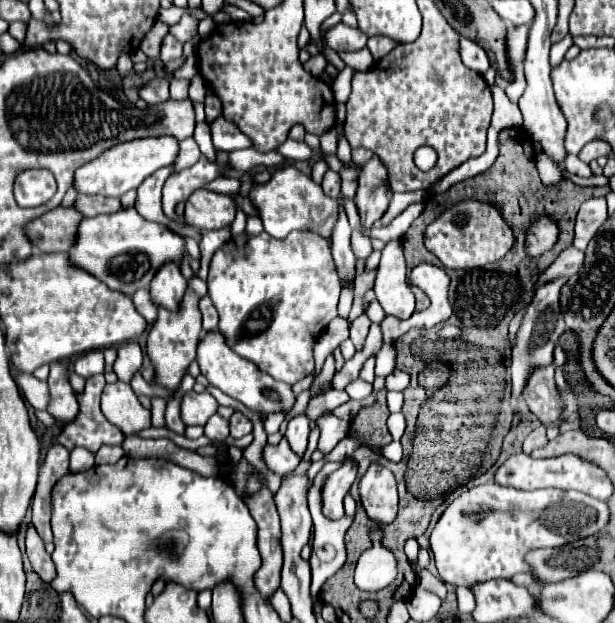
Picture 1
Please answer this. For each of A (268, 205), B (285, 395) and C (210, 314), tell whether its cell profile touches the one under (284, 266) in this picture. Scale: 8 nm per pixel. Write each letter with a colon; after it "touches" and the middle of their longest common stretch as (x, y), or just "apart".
A: touches (309, 231)
B: touches (250, 360)
C: touches (214, 308)

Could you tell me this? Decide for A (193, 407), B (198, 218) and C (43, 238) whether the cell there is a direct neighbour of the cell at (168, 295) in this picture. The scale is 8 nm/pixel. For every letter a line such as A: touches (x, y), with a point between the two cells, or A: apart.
A: apart
B: apart
C: apart

